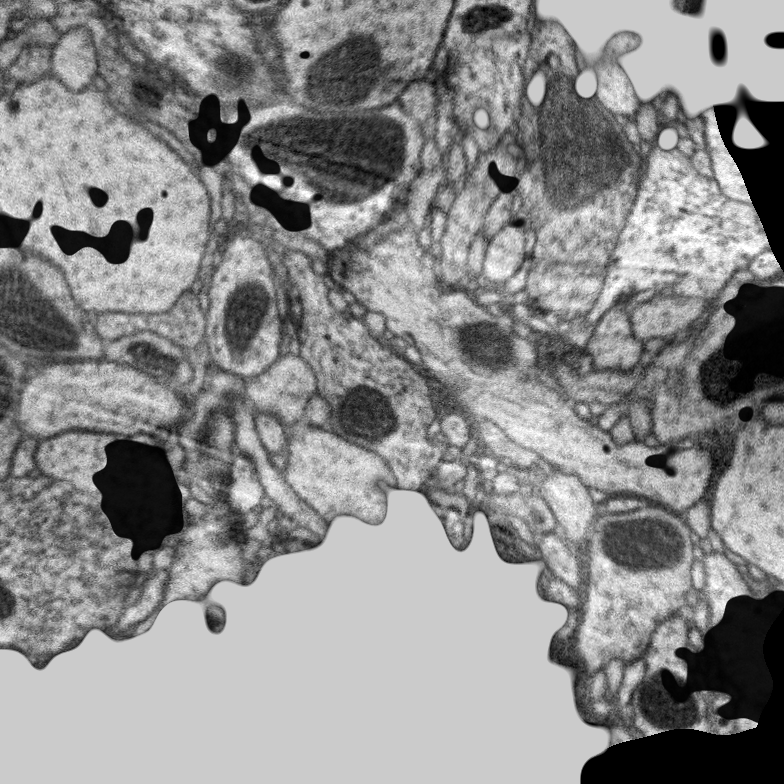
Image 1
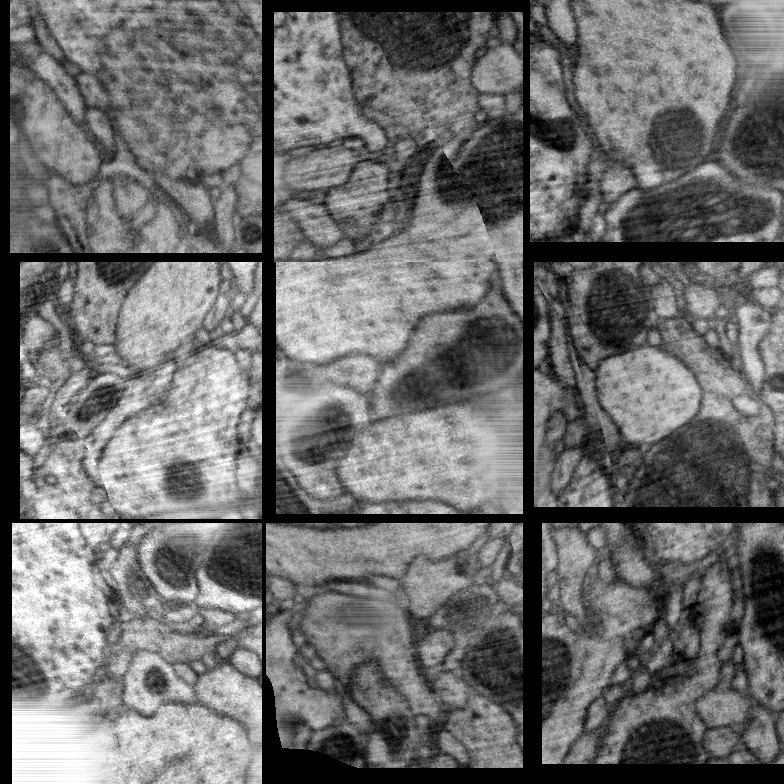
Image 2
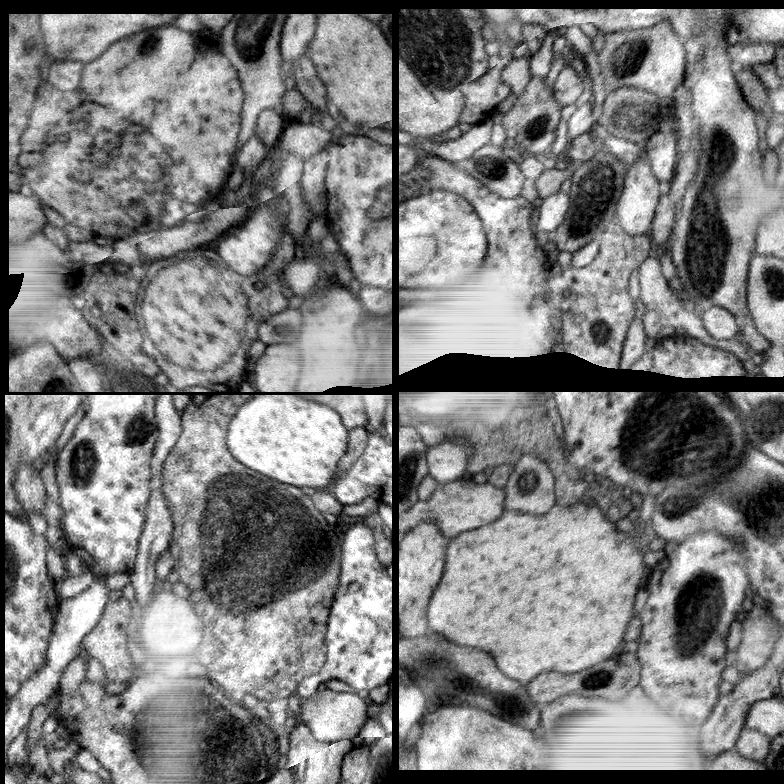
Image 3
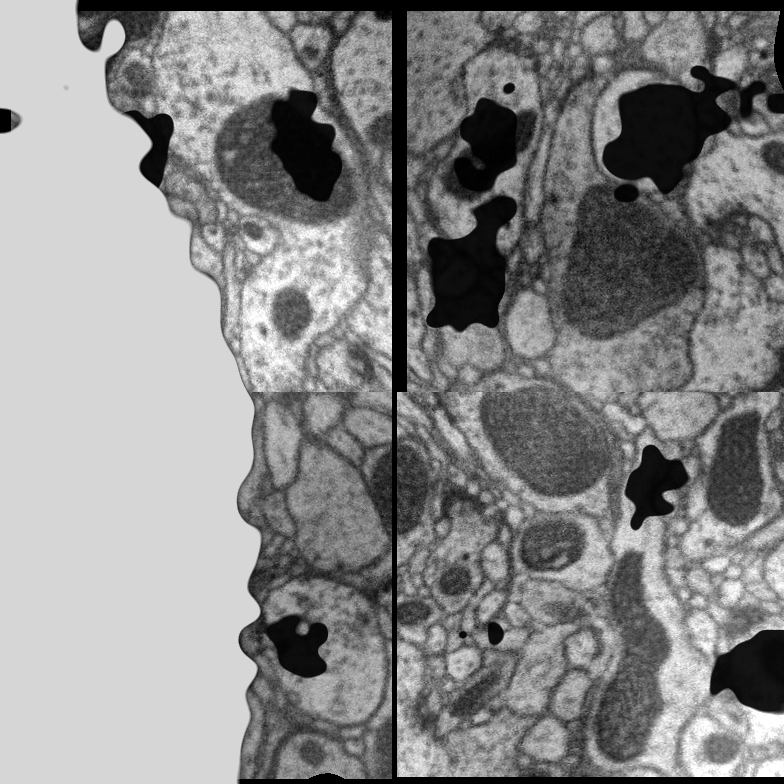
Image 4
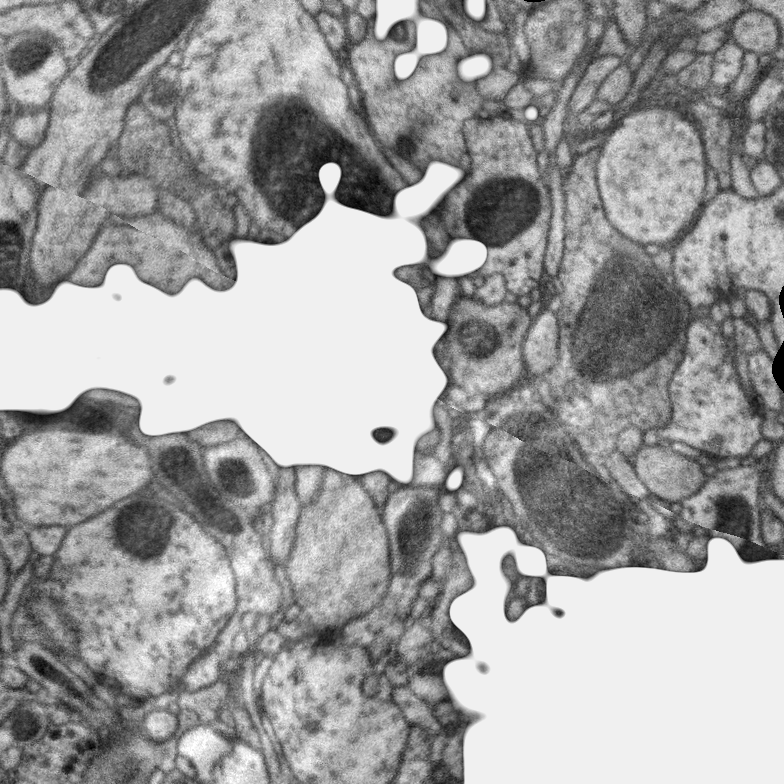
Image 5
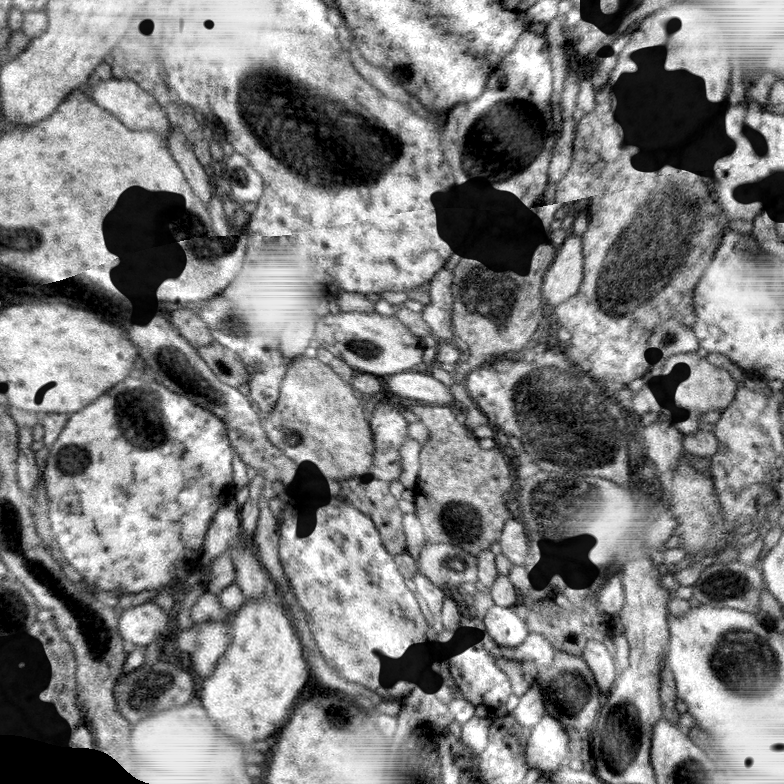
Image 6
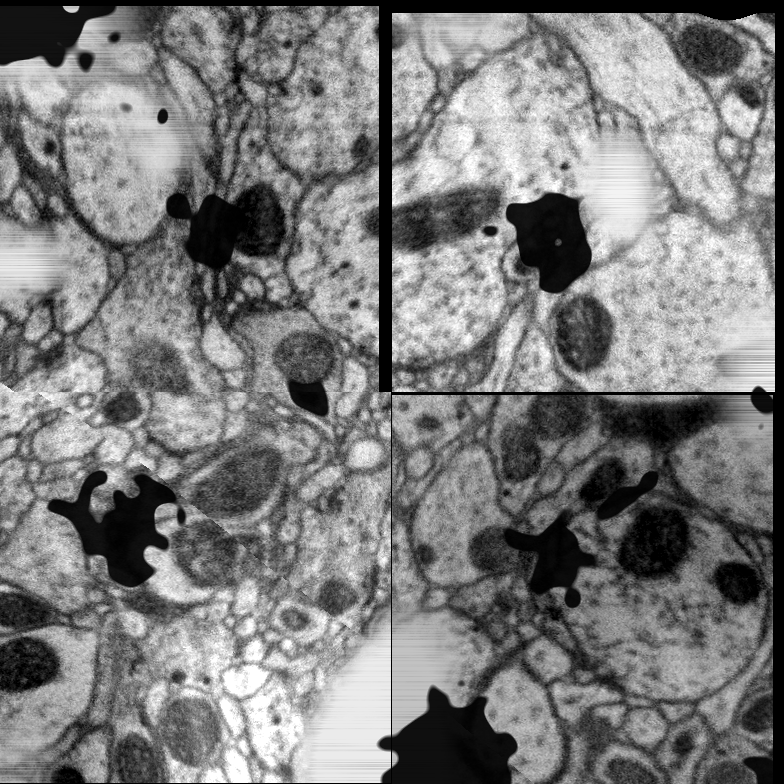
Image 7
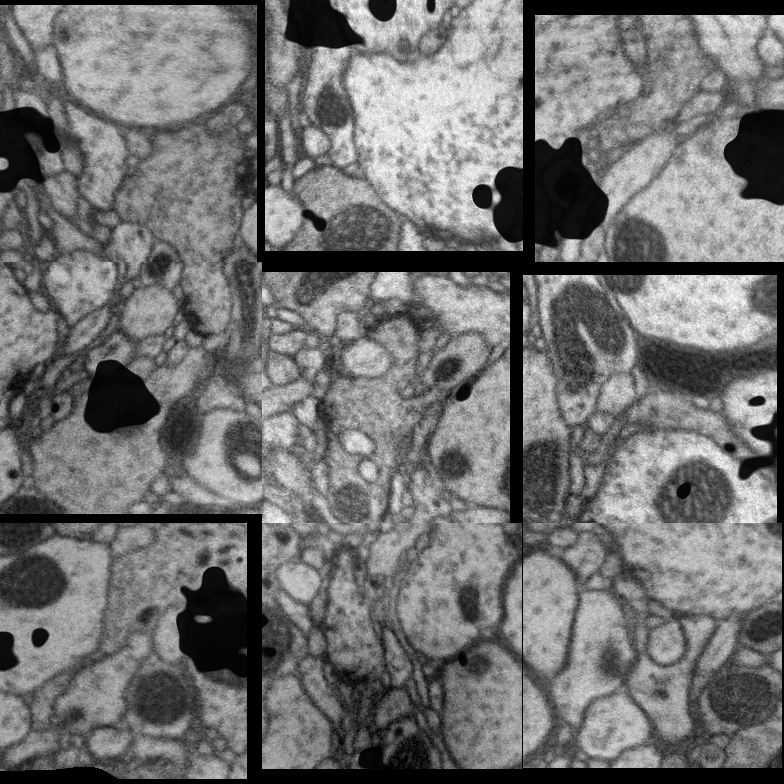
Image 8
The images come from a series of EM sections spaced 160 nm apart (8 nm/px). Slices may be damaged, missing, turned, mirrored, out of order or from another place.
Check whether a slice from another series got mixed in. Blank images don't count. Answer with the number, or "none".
none

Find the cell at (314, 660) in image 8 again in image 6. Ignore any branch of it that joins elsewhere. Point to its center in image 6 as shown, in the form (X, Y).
(530, 708)

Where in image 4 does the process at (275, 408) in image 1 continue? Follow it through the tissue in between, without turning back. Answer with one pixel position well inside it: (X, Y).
(369, 427)

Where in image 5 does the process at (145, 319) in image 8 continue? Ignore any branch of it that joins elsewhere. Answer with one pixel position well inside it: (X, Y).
(669, 476)

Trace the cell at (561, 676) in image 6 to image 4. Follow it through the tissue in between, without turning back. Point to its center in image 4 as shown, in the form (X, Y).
(568, 699)

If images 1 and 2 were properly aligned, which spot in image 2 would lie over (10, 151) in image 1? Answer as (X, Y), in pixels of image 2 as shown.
(220, 747)

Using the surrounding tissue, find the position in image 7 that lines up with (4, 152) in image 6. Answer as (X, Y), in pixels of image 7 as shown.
(750, 280)

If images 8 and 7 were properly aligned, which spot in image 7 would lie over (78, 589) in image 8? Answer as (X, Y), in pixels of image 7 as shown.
(79, 665)

